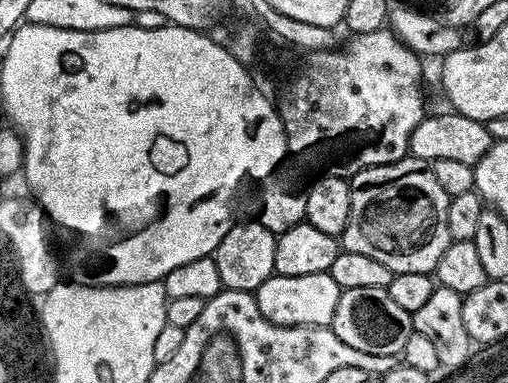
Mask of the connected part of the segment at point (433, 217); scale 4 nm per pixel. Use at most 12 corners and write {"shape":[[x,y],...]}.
{"shape":[[408,157],[350,176],[344,251],[434,272],[449,196]]}

